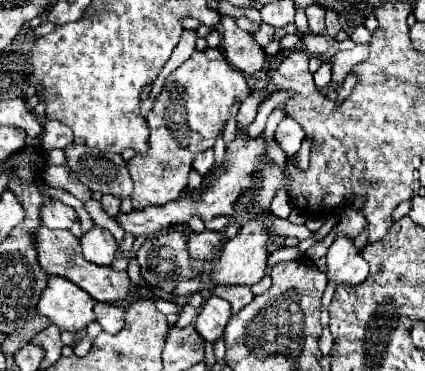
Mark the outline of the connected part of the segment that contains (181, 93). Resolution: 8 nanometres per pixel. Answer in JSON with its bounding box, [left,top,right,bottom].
[127,49,249,211]

